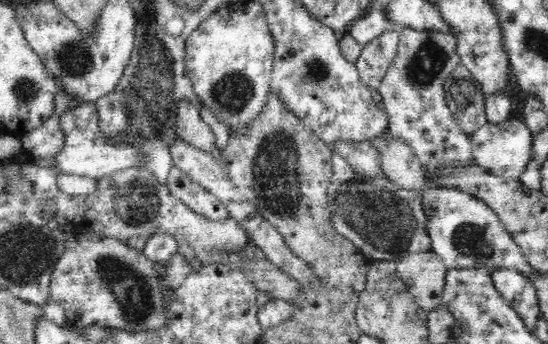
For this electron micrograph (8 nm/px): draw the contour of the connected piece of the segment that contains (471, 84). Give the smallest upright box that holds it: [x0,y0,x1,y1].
[444,64,488,134]

